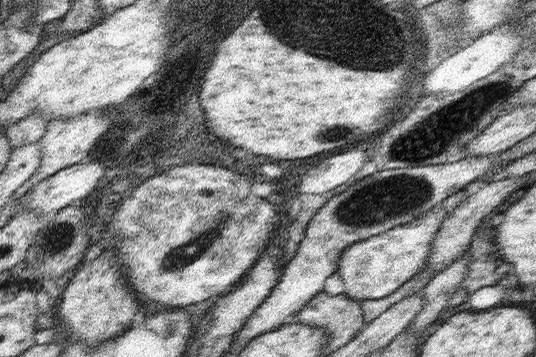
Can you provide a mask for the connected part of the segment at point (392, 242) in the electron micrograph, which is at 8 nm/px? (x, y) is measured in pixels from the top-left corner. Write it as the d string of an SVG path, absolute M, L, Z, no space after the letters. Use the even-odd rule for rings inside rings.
M436 206L418 219L395 226L388 232L371 236L346 248L336 270L344 282L343 293L348 298L361 302L366 299L384 298L398 290L407 280L422 272L432 252L434 237L445 218L445 210Z

